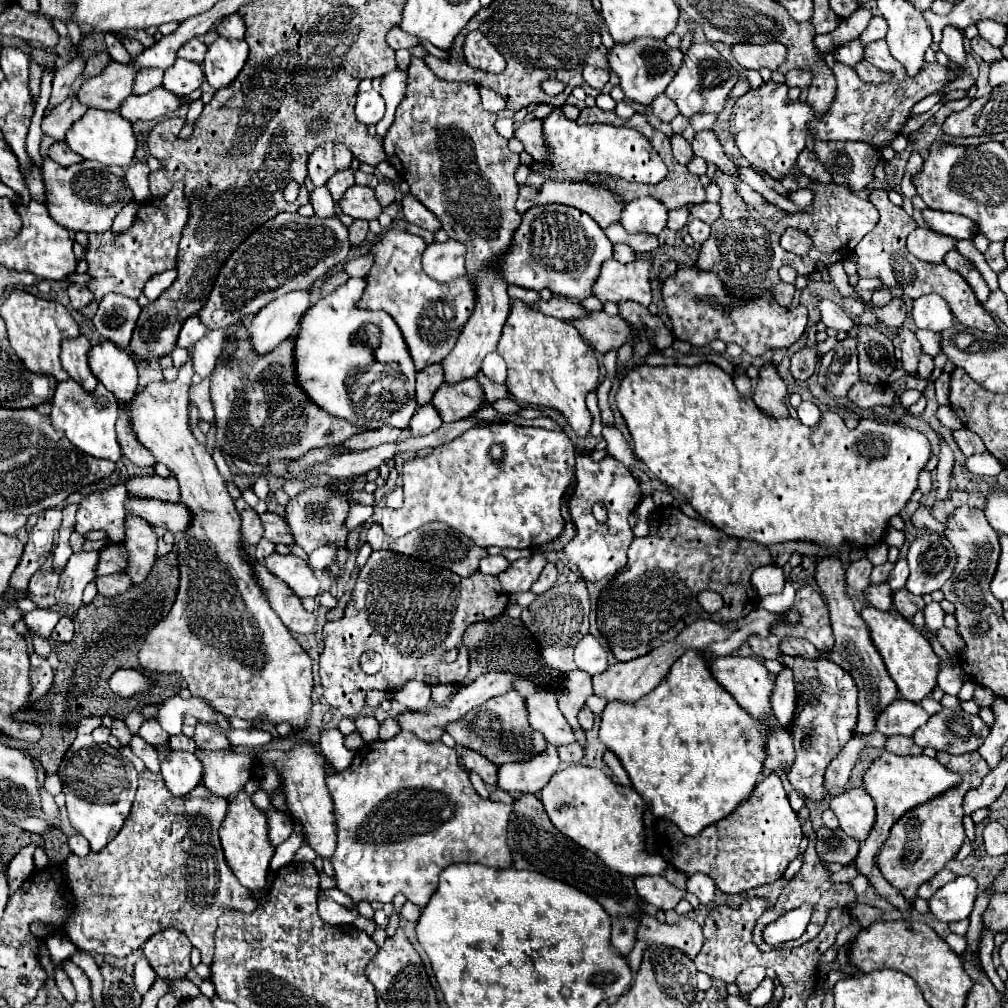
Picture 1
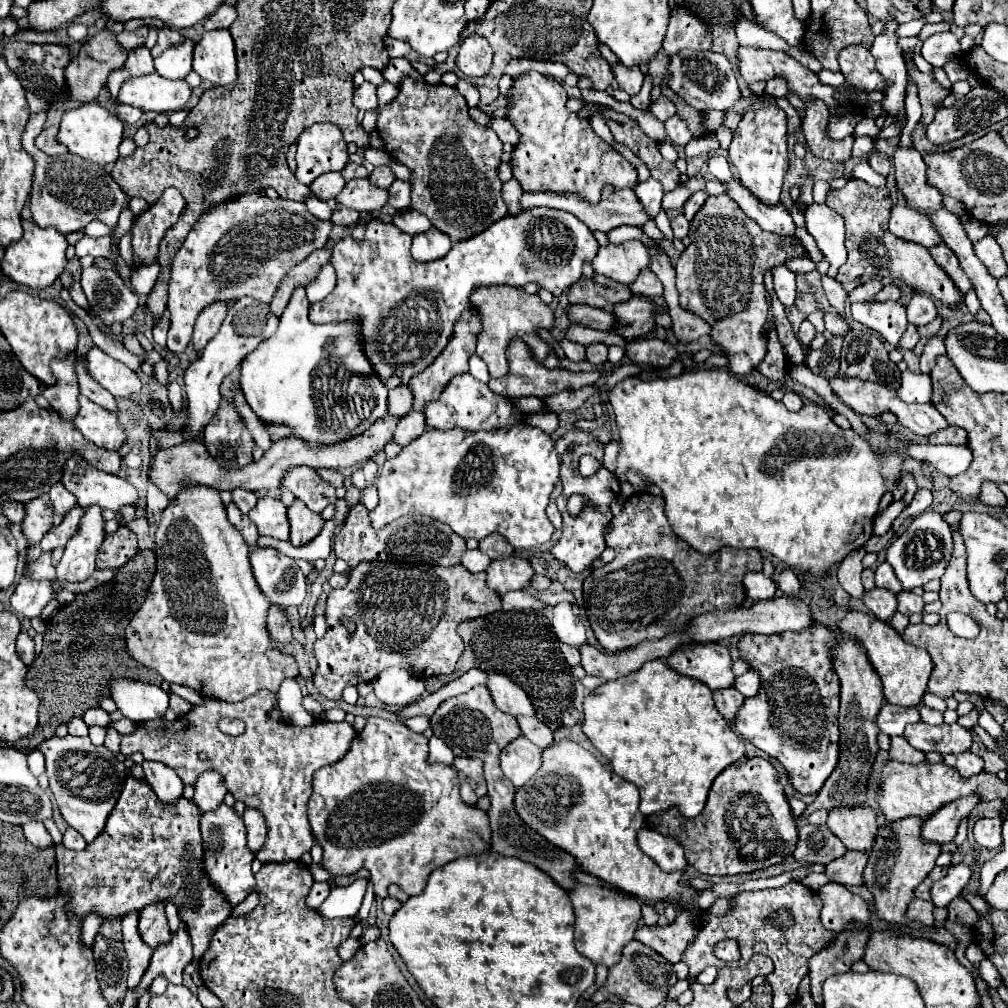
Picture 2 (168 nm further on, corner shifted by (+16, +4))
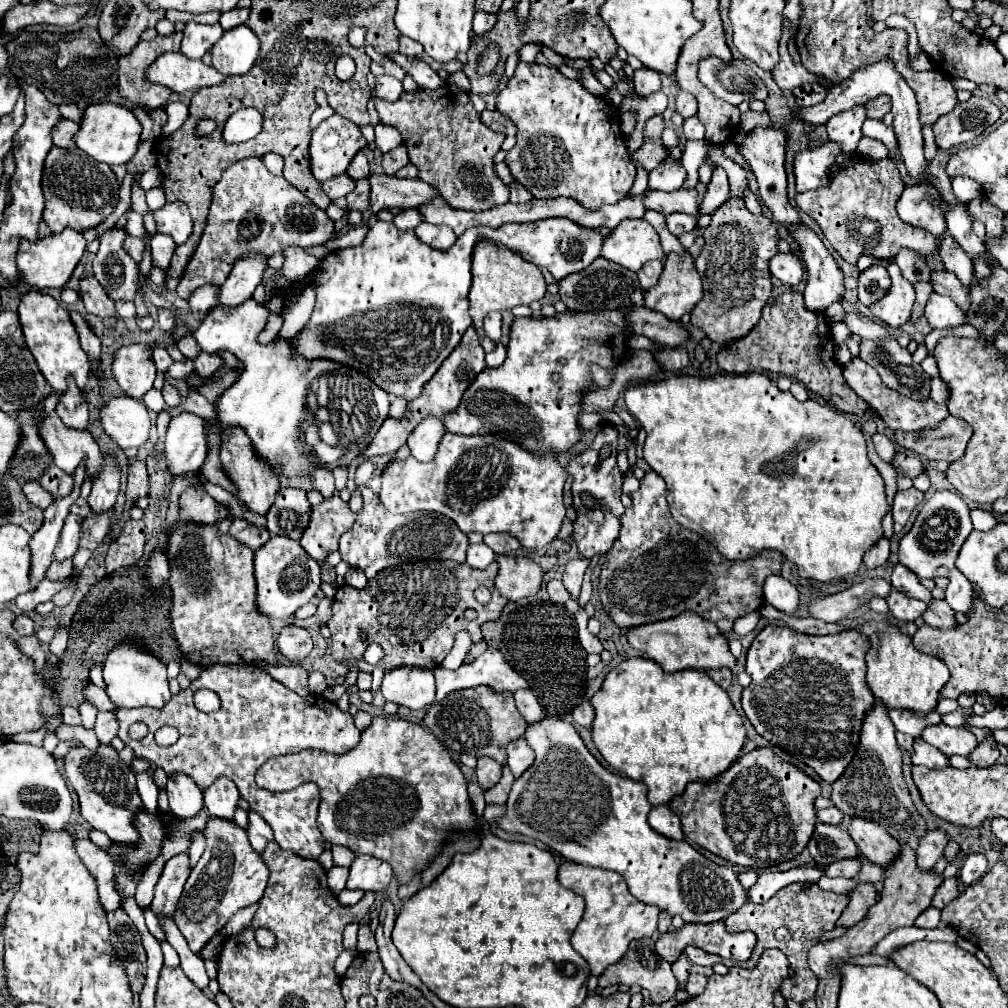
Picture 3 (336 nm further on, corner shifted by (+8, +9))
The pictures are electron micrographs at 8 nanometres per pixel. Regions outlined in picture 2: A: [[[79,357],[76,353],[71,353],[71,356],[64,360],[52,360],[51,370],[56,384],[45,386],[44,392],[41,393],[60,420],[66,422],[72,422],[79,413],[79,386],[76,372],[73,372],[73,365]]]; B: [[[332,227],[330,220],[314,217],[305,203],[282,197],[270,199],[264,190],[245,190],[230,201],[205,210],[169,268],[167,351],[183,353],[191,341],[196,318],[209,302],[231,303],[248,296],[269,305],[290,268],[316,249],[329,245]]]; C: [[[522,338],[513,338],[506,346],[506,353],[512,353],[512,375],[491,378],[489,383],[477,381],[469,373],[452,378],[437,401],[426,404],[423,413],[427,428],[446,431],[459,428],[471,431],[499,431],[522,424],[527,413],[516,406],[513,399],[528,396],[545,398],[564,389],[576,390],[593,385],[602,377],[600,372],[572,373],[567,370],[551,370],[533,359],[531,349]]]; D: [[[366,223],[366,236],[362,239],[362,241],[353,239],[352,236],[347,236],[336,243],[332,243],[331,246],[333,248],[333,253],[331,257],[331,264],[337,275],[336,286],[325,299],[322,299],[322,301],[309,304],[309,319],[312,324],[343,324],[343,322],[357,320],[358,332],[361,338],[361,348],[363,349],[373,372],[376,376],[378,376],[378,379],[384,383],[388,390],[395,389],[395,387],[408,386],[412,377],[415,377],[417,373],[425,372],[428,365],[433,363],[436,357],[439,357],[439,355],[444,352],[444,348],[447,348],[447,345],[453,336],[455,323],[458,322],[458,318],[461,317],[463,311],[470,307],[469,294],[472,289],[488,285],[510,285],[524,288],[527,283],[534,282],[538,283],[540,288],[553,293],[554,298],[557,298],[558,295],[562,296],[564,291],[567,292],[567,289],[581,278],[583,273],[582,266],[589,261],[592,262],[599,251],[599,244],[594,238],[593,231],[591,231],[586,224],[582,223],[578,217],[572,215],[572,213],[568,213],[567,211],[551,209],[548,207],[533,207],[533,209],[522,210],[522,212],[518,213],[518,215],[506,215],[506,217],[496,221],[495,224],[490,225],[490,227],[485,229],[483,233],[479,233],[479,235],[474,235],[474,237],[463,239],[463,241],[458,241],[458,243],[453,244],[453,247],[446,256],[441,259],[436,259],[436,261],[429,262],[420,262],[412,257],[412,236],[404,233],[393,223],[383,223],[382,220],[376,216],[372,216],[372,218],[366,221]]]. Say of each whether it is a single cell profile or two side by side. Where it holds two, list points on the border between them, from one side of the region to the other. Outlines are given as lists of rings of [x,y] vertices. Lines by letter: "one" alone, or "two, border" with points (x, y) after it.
A: one
B: one
C: two, border (487, 384), (492, 390), (513, 398)
D: one

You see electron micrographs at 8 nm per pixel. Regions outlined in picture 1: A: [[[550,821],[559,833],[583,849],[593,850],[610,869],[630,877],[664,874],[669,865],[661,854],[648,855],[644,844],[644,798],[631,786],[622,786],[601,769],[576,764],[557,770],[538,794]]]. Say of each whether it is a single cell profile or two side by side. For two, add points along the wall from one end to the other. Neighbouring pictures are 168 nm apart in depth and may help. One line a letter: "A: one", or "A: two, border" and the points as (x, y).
A: one

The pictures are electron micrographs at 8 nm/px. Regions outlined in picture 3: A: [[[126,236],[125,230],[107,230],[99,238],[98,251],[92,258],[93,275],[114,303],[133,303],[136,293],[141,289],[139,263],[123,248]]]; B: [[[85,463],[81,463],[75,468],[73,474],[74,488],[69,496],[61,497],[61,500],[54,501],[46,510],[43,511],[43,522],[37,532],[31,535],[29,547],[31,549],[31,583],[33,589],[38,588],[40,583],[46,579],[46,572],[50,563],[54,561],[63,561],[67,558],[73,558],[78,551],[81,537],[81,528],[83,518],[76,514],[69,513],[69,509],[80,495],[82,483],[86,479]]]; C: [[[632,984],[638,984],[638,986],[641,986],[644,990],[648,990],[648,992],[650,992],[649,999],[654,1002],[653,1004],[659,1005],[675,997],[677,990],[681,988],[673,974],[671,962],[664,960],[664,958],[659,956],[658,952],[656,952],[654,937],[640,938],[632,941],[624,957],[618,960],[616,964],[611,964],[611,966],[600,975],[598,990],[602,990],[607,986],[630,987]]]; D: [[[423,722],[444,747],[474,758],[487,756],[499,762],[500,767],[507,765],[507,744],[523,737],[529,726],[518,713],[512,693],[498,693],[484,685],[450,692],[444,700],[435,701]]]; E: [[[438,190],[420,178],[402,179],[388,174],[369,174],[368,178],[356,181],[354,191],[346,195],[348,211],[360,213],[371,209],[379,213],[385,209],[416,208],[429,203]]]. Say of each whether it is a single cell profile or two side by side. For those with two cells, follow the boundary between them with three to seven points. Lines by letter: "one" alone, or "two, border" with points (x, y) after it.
A: one
B: two, border (69, 513), (62, 524), (52, 553), (53, 559)
C: one
D: one
E: two, border (368, 179), (368, 194), (369, 208)

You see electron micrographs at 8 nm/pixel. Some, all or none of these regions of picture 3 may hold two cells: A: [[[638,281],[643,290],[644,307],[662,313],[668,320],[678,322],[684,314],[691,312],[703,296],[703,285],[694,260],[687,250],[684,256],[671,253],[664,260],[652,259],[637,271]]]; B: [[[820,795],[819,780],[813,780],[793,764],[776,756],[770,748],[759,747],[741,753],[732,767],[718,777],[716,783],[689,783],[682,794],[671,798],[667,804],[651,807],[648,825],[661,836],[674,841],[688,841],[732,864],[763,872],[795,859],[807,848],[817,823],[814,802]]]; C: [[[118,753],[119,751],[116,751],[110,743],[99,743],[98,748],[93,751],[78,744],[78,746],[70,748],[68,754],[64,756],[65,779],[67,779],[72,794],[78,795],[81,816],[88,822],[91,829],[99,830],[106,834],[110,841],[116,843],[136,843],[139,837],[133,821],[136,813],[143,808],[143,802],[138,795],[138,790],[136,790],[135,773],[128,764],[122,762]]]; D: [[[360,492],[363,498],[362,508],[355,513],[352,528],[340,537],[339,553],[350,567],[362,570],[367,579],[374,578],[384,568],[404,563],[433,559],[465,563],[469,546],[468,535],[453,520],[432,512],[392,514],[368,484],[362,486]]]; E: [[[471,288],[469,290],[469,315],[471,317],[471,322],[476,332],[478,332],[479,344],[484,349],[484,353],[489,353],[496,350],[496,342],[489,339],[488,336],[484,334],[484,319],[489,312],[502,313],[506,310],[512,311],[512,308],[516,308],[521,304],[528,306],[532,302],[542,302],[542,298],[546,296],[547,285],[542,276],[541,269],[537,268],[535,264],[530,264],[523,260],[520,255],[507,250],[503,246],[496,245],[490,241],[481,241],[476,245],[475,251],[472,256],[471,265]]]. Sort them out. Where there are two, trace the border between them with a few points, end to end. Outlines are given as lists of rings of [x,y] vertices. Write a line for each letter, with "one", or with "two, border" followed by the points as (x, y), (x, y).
A: two, border (662, 262), (657, 281), (649, 287), (642, 289)
B: two, border (667, 804), (679, 820), (685, 840)
C: one
D: one
E: one

